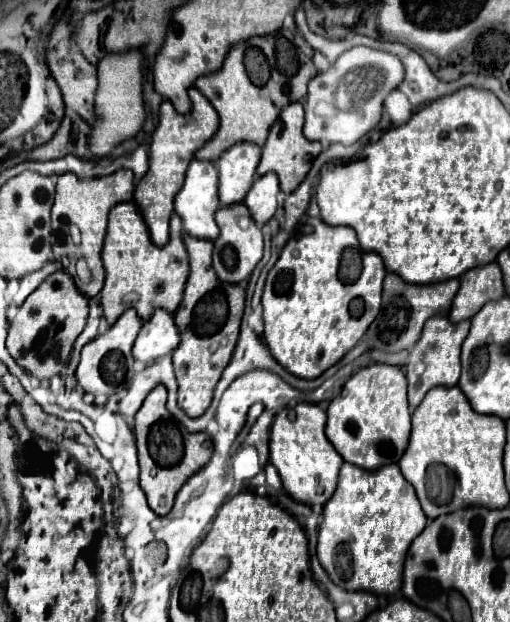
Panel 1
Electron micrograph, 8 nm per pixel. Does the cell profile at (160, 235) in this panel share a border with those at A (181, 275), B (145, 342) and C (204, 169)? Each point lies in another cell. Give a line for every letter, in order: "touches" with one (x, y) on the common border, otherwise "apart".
A: touches (148, 228)
B: apart
C: touches (181, 186)

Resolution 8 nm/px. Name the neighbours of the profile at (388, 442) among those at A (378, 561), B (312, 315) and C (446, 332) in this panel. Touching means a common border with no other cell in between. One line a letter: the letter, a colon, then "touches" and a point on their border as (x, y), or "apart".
A: touches (369, 469)
B: apart
C: touches (407, 388)

